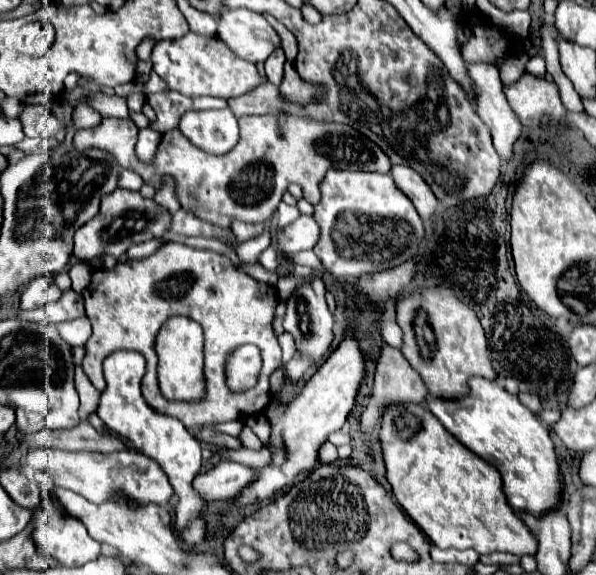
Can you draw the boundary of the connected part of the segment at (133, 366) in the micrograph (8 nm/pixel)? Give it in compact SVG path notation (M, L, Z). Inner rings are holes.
M114 351L112 355L106 357L104 361L104 377L106 389L102 391L100 397L100 407L98 407L98 417L104 421L108 429L112 429L116 435L120 435L124 441L128 441L138 453L154 459L168 475L174 493L178 497L176 505L176 527L178 533L186 527L188 519L196 517L202 509L200 497L196 495L192 487L192 479L200 471L200 441L190 435L190 431L182 425L180 419L168 417L152 409L146 399L142 397L141 381L144 377L144 367L146 359L138 351Z

